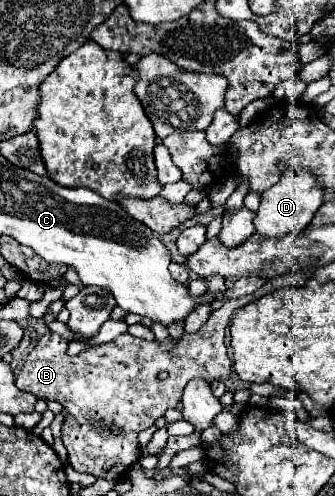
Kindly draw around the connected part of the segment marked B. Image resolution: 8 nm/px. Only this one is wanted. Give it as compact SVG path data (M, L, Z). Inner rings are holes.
M297 272L278 276L274 280L270 280L262 290L254 292L252 296L246 298L236 298L236 300L228 300L220 310L212 312L208 322L194 334L184 332L180 338L166 338L162 342L158 340L142 340L136 338L132 334L122 334L116 340L108 342L108 344L100 344L100 346L90 346L86 350L82 350L78 356L68 356L66 348L68 342L64 338L60 338L54 332L44 334L38 344L34 346L34 350L28 354L18 378L16 378L16 386L20 390L32 392L38 398L48 398L48 400L56 400L60 402L68 412L68 420L64 420L62 426L62 442L68 450L68 462L74 470L78 472L88 472L96 478L106 478L106 480L120 480L116 476L122 476L124 470L134 464L130 460L136 460L136 456L140 454L138 450L138 434L150 426L154 426L156 418L164 416L164 412L170 406L176 406L182 398L182 390L184 386L194 380L194 378L202 378L208 384L216 382L216 380L228 380L230 372L232 372L232 364L228 360L228 352L224 346L224 330L230 322L232 312L238 306L246 306L248 302L252 302L258 296L264 296L266 292L272 292L274 288L285 287L301 287L304 286L307 279L312 278L312 274L308 272ZM158 372L168 372L166 380L158 380Z

